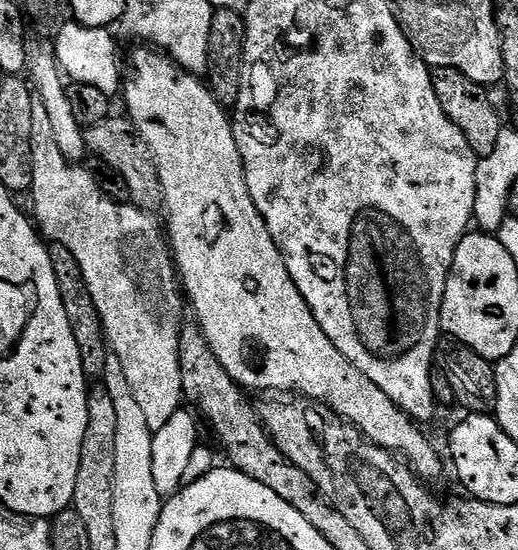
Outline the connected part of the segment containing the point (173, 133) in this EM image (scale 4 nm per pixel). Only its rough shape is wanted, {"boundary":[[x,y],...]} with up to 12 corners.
{"boundary":[[156,48],[127,117],[187,305],[245,391],[293,390],[429,480],[334,348],[246,188],[229,111]]}

